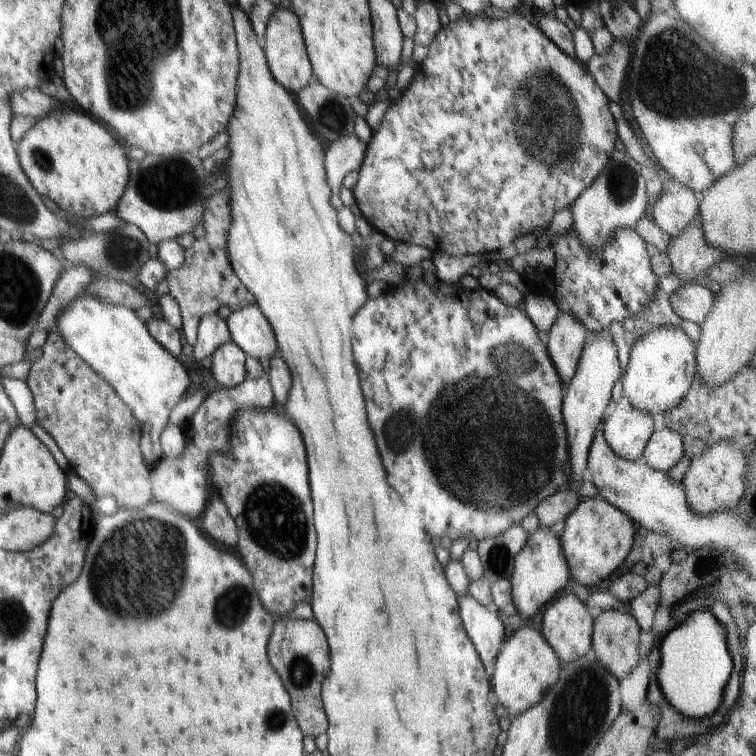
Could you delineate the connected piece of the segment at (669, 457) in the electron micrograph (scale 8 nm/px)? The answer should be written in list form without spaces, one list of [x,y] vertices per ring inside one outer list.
[[[668,427],[654,431],[647,442],[643,457],[654,470],[667,473],[684,456],[683,438]]]

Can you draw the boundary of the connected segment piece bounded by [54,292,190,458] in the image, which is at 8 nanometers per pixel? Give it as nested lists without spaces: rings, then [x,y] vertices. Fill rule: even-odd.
[[[86,292],[69,303],[64,311],[61,311],[54,335],[62,337],[65,343],[71,346],[72,350],[84,362],[87,362],[92,370],[104,377],[104,380],[112,386],[120,400],[130,408],[132,414],[141,422],[142,426],[146,424],[149,426],[154,456],[160,458],[158,436],[160,436],[164,425],[168,423],[170,412],[185,396],[190,386],[190,375],[188,375],[186,367],[173,354],[160,346],[159,342],[156,342],[156,339],[148,332],[145,322],[142,322],[133,310],[100,302]]]

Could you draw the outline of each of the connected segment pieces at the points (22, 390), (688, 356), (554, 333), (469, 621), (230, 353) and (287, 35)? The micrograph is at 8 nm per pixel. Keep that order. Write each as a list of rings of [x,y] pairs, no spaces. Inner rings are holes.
[[[1,376],[1,385],[14,405],[19,418],[19,424],[31,428],[36,422],[36,409],[33,394],[25,380]]]
[[[653,328],[630,343],[626,373],[621,376],[623,394],[632,407],[650,416],[664,414],[683,400],[697,374],[696,343],[680,328]]]
[[[562,312],[549,330],[546,348],[564,388],[574,376],[587,335],[582,323]]]
[[[468,593],[458,596],[458,608],[464,630],[476,646],[481,661],[484,665],[494,663],[501,649],[505,626],[496,608],[483,607]]]
[[[232,340],[213,350],[211,374],[219,386],[232,388],[246,379],[244,351]]]
[[[278,6],[268,21],[263,46],[265,59],[272,76],[282,88],[292,92],[292,96],[296,96],[300,89],[308,86],[314,79],[313,66],[311,60],[308,60],[306,45],[300,30],[302,28],[300,28],[297,14],[294,14],[292,9],[287,10]]]

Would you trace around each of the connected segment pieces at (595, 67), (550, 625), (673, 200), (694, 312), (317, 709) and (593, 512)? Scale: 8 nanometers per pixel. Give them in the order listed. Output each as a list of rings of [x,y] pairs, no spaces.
[[[614,39],[606,54],[595,54],[585,66],[602,92],[615,103],[620,100],[620,86],[630,64],[630,48],[632,42],[628,39]]]
[[[572,595],[556,599],[556,602],[554,600],[546,606],[540,632],[562,664],[584,658],[588,651],[592,649],[591,638],[594,630],[594,616],[595,613],[590,612],[588,606],[580,601],[578,597]]]
[[[684,185],[680,191],[663,192],[652,208],[653,221],[671,238],[680,237],[683,230],[693,222],[693,218],[696,218],[699,201],[699,194]]]
[[[686,283],[669,297],[671,310],[694,324],[701,325],[715,303],[715,293],[702,283]]]
[[[290,617],[276,619],[268,642],[268,656],[292,698],[292,706],[304,736],[315,739],[316,736],[324,734],[328,724],[326,724],[326,714],[320,698],[320,688],[322,688],[324,674],[328,674],[330,654],[328,654],[328,644],[322,628],[314,620],[310,622],[310,620]]]
[[[600,497],[581,498],[577,507],[565,518],[564,530],[559,536],[568,570],[578,584],[594,589],[603,580],[614,577],[616,569],[633,549],[637,526],[630,520]]]

